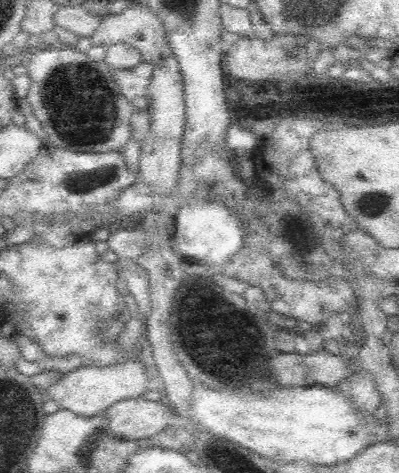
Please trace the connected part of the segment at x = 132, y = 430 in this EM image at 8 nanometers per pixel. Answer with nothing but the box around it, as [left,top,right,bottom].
[106,398,172,440]

